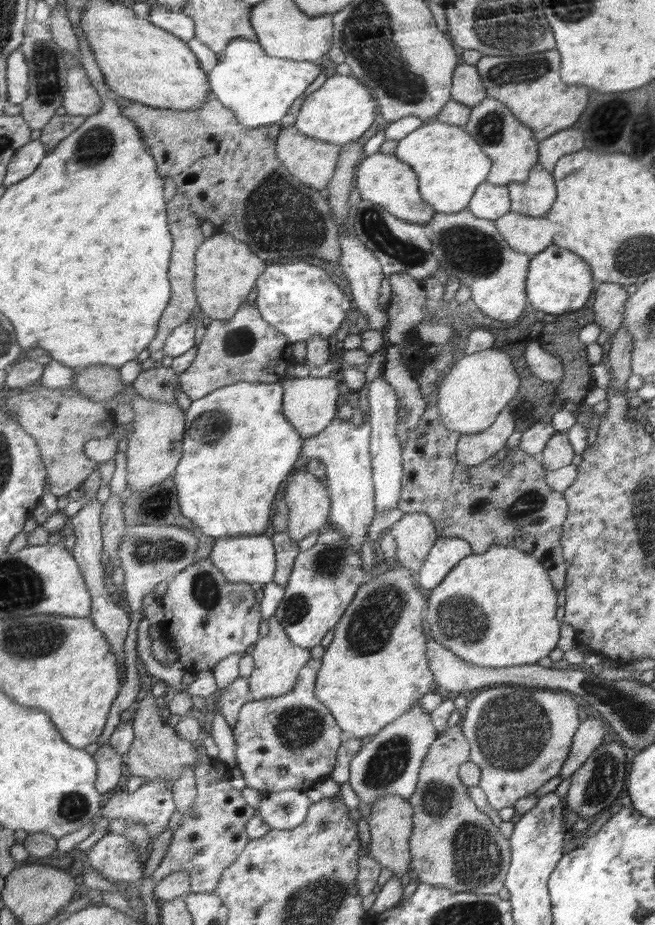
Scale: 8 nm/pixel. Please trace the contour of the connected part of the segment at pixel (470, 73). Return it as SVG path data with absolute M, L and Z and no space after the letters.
M465 63L455 70L451 82L451 100L473 107L486 96L484 83L475 65Z

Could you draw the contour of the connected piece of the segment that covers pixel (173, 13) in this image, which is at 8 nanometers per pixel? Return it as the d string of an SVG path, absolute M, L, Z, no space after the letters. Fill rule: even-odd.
M151 5L148 18L152 23L171 31L185 42L190 43L197 38L196 20L183 11L171 10L168 6Z

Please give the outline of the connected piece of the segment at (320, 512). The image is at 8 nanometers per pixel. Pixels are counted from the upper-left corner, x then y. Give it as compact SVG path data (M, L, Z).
M305 467L288 478L282 499L289 509L286 532L292 544L302 540L314 530L322 528L331 514L330 500L324 484Z

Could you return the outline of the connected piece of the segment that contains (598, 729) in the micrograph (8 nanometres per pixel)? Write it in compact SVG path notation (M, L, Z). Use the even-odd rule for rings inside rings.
M596 718L584 720L575 734L575 744L572 745L570 756L564 762L563 769L560 770L562 779L571 777L572 773L578 772L580 767L584 766L587 758L602 744L604 732L606 730L602 726L602 721L596 720Z

